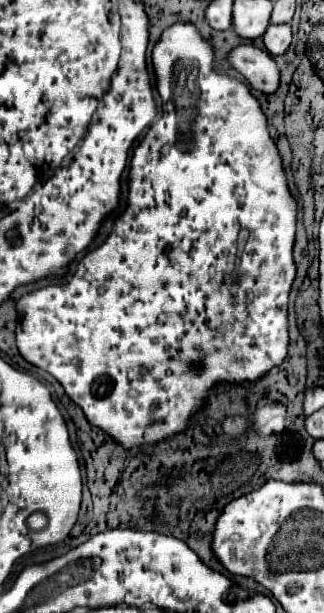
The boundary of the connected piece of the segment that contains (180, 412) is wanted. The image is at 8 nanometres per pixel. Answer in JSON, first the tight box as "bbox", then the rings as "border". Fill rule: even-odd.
{"bbox":[16,22,296,448],"border":[[[178,22],[168,30],[164,30],[162,38],[158,40],[152,52],[152,64],[158,80],[156,88],[162,96],[164,114],[160,120],[156,120],[150,126],[148,134],[134,150],[130,184],[128,184],[128,206],[124,214],[116,220],[108,240],[80,260],[76,274],[68,284],[46,286],[38,292],[26,294],[18,302],[20,316],[16,326],[16,344],[24,360],[50,372],[64,386],[66,394],[84,410],[88,422],[92,426],[98,426],[114,440],[118,440],[124,448],[132,448],[142,442],[158,442],[162,438],[170,438],[176,432],[182,432],[188,424],[188,418],[194,412],[198,412],[200,400],[210,394],[212,384],[222,380],[226,382],[256,380],[264,376],[272,366],[278,366],[286,356],[286,346],[288,346],[286,304],[288,304],[290,284],[296,274],[296,266],[292,260],[292,246],[294,246],[294,232],[296,232],[296,200],[286,188],[282,160],[268,134],[266,116],[258,100],[252,96],[252,92],[244,82],[230,76],[216,74],[212,62],[214,62],[212,46],[200,36],[200,32],[192,24]],[[232,284],[238,284],[236,296],[230,296]],[[248,292],[254,294],[252,302],[248,302]]]}

